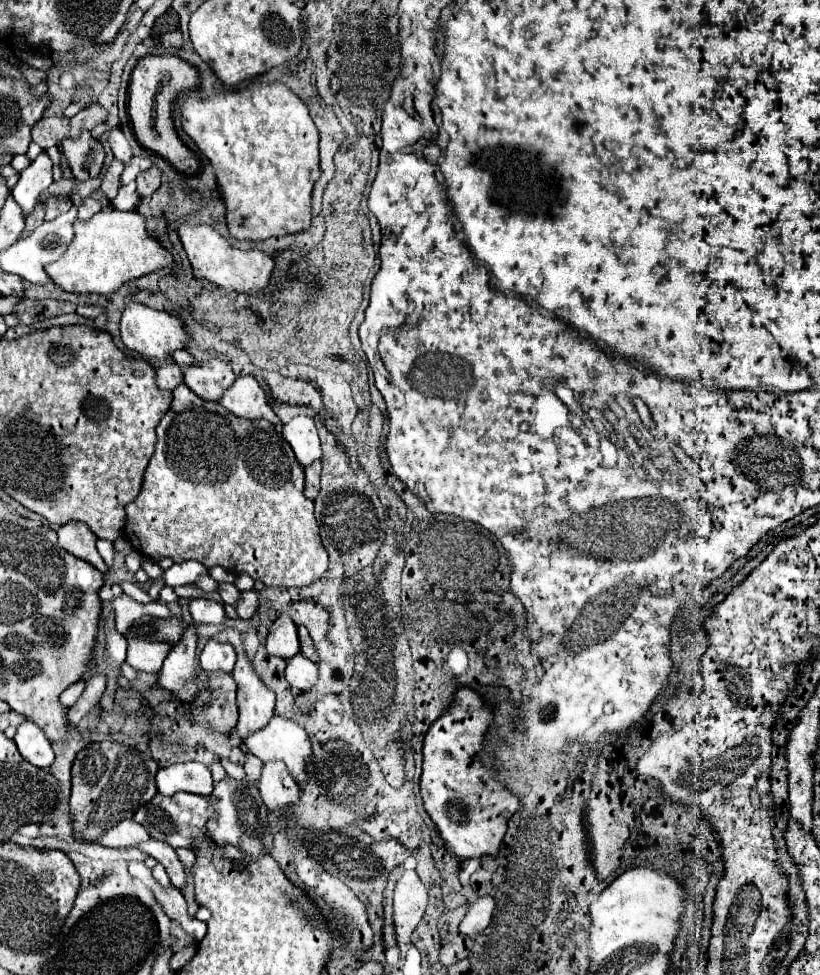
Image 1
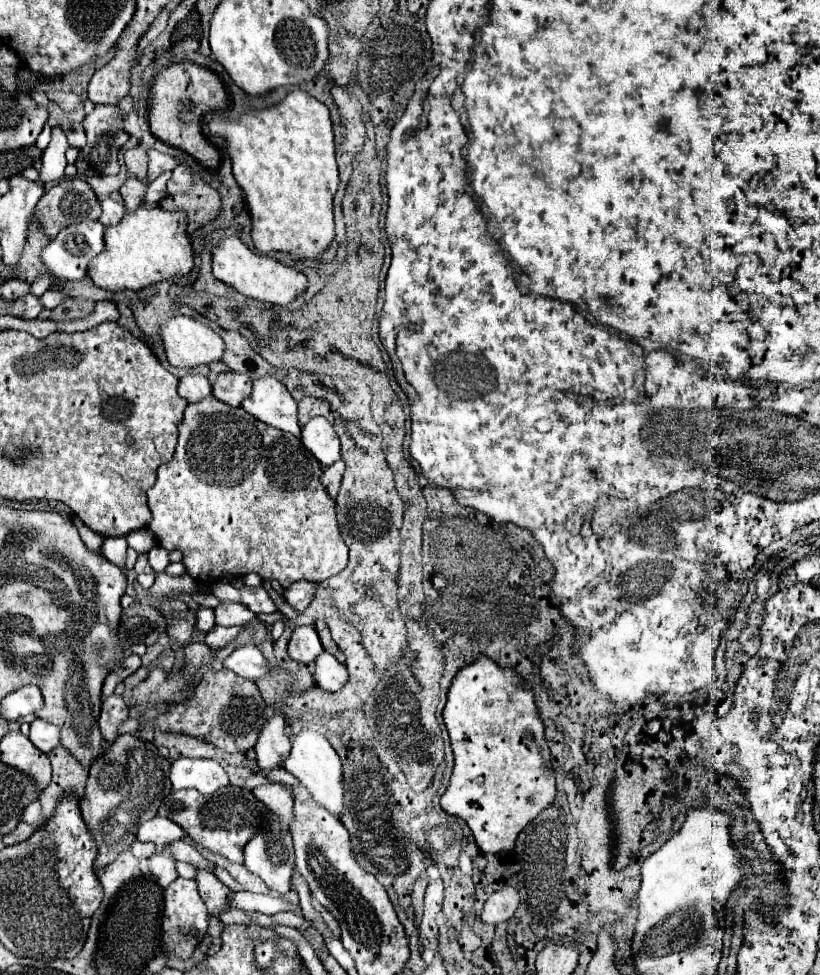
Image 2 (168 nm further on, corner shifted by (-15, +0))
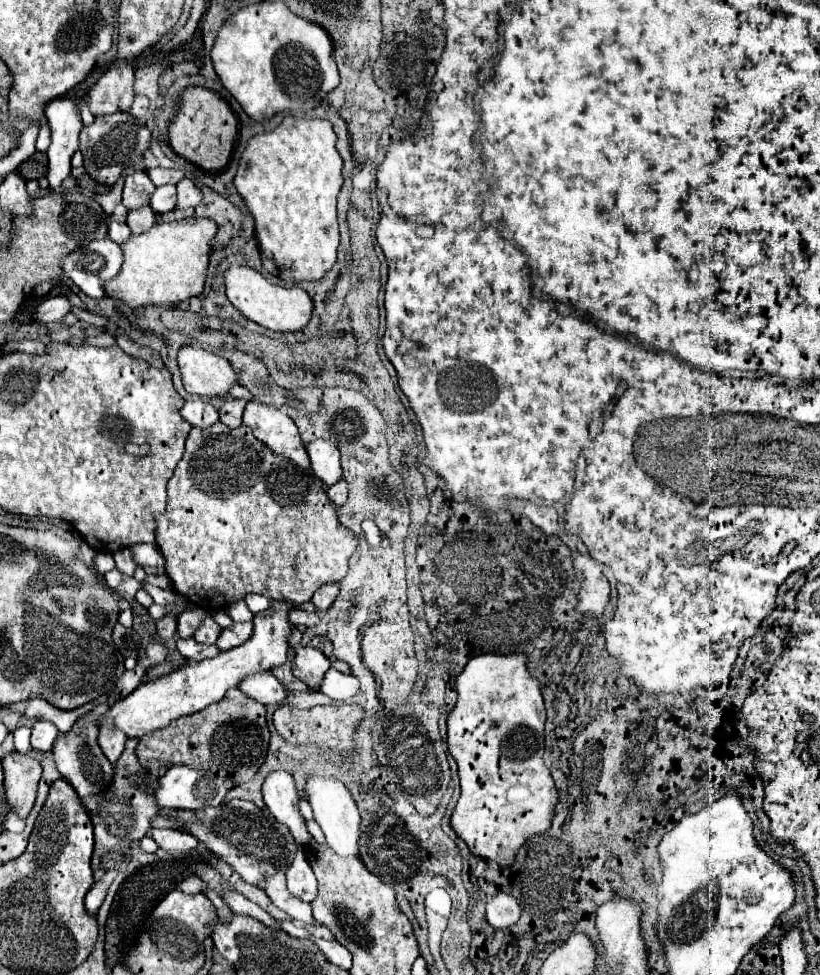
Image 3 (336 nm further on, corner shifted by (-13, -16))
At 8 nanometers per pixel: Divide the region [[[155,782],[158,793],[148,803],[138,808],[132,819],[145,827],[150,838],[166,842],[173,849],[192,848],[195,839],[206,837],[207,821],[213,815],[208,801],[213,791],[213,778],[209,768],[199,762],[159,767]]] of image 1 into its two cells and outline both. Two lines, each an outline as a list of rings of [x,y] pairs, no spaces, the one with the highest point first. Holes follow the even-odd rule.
[[[199,762],[159,767],[155,782],[158,793],[165,797],[173,797],[178,792],[209,797],[213,791],[211,772],[205,764]]]
[[[178,792],[173,797],[165,797],[157,793],[148,803],[138,808],[132,819],[145,827],[150,838],[166,842],[173,849],[177,849],[179,847],[192,848],[195,839],[206,837],[207,821],[212,815],[208,797],[185,792]]]

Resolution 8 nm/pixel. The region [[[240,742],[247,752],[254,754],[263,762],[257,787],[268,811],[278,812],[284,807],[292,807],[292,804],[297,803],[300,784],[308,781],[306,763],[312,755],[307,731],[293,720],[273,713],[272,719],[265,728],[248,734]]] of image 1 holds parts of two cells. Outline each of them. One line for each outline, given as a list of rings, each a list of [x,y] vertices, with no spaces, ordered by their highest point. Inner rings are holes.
[[[273,713],[272,719],[265,725],[265,728],[248,734],[248,736],[240,740],[240,742],[247,752],[260,758],[262,762],[281,760],[282,763],[286,764],[290,776],[293,776],[298,785],[308,781],[306,763],[312,755],[311,744],[307,736],[307,731],[302,726],[299,726],[299,724],[295,724],[293,720]]]
[[[281,760],[263,762],[258,789],[268,811],[278,812],[292,807],[300,795],[300,785],[290,776],[289,769]]]

